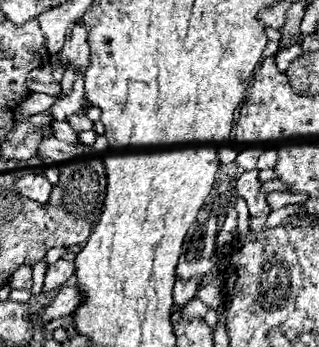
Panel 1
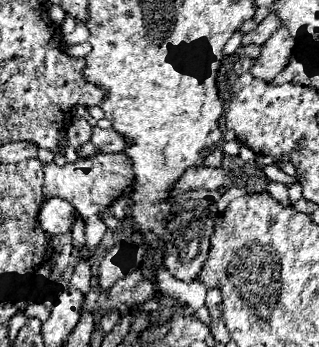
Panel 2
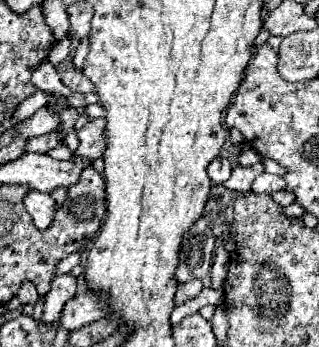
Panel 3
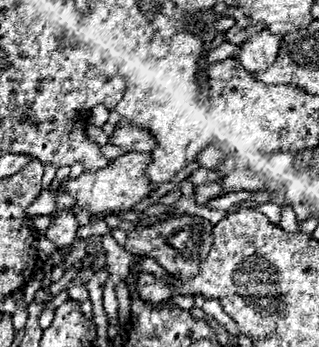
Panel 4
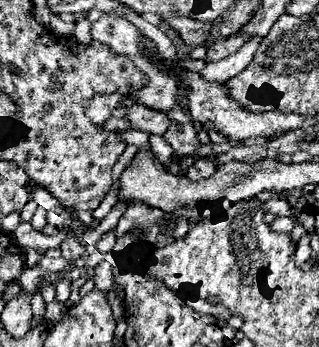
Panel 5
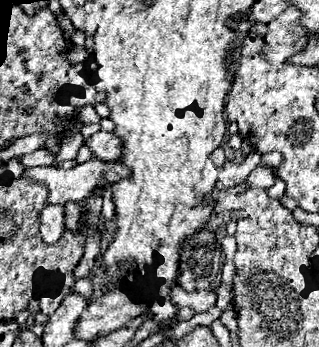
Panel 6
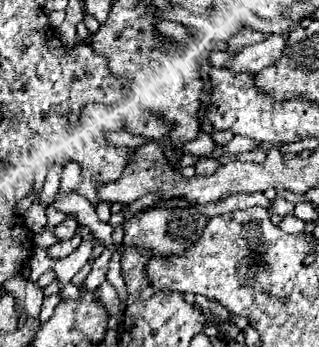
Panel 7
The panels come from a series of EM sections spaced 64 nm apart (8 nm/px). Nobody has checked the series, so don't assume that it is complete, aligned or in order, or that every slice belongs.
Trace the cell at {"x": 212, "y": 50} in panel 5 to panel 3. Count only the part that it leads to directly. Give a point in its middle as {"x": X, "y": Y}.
{"x": 289, "y": 17}

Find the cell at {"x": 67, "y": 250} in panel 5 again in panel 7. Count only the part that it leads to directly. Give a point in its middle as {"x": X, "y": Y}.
{"x": 66, "y": 230}

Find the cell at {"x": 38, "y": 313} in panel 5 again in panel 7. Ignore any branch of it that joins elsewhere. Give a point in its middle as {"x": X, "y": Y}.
{"x": 34, "y": 297}

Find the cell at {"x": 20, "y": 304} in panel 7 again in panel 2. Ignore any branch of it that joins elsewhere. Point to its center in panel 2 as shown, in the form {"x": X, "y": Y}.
{"x": 19, "y": 320}

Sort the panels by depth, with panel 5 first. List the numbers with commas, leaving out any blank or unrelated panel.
5, 7, 4, 2, 6, 3, 1

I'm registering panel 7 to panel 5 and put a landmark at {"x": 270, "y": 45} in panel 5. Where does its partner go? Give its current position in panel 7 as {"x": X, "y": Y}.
{"x": 284, "y": 49}

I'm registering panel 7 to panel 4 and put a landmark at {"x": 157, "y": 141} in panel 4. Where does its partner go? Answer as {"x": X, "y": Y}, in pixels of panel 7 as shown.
{"x": 156, "y": 132}

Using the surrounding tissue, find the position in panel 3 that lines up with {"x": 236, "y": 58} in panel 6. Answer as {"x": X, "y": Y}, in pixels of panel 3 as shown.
{"x": 240, "y": 72}

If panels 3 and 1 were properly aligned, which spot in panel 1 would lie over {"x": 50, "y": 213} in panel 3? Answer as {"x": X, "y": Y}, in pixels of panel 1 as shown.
{"x": 51, "y": 202}

